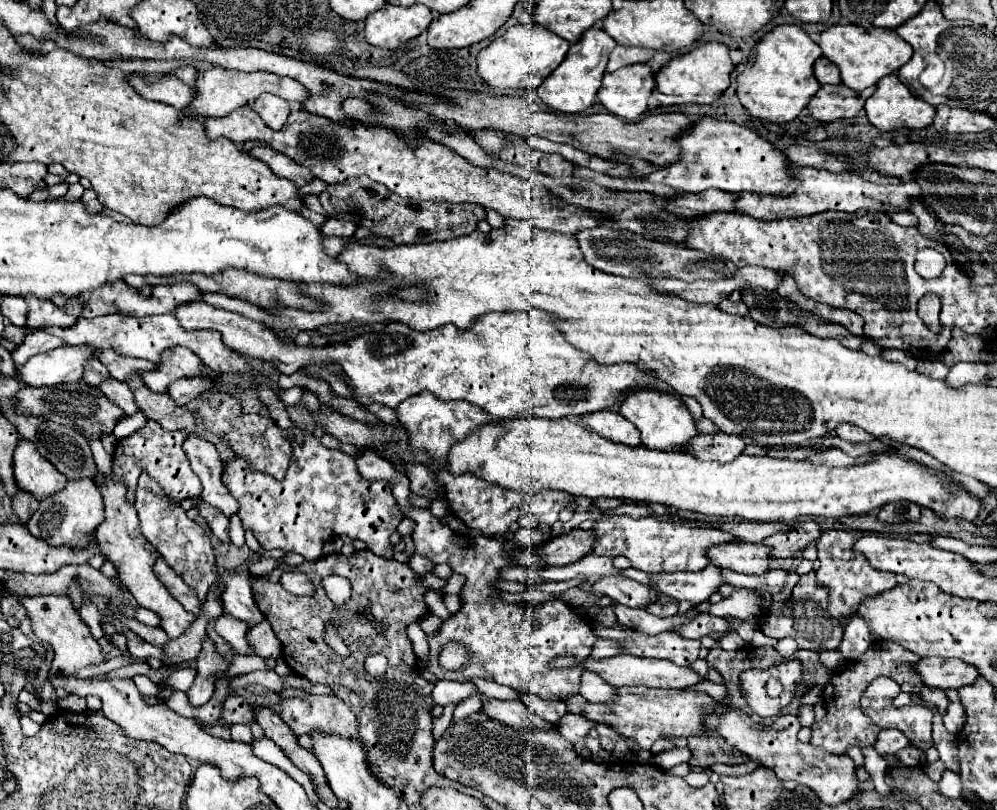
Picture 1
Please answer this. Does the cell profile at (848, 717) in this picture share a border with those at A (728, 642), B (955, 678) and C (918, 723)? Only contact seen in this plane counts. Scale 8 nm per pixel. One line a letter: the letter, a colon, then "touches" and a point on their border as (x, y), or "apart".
A: apart
B: touches (919, 674)
C: touches (864, 691)

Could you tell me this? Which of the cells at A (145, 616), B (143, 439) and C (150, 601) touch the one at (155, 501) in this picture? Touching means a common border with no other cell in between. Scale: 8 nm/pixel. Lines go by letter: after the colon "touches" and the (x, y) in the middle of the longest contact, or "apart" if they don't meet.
A: apart
B: touches (159, 486)
C: touches (140, 528)

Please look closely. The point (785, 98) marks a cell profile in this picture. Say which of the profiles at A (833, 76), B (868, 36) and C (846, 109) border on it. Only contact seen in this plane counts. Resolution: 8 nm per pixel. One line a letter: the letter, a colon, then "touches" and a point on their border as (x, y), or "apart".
A: touches (813, 71)
B: touches (820, 48)
C: touches (812, 97)

